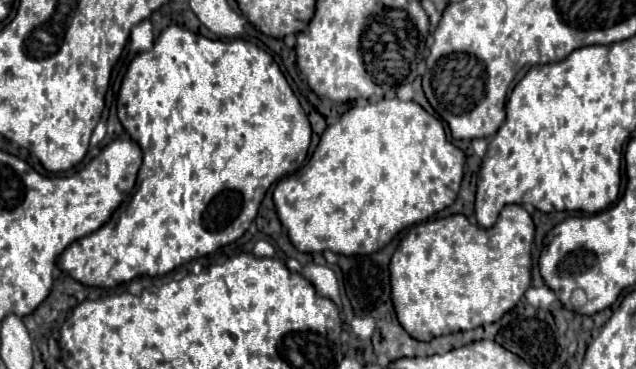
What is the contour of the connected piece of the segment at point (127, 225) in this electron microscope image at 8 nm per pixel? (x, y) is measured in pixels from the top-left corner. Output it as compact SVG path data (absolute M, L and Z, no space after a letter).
M168 26L162 30L162 34L156 38L154 48L148 52L140 52L128 66L128 72L122 80L122 88L118 94L118 118L122 122L122 126L126 128L126 132L130 134L130 138L134 142L138 142L138 146L144 152L144 162L140 168L140 184L134 192L134 196L130 196L130 200L126 202L124 208L120 208L116 212L116 216L106 222L100 230L92 232L90 236L84 236L76 242L72 242L58 258L58 266L68 272L74 280L86 284L86 286L98 286L98 288L114 288L118 284L130 282L138 276L160 276L160 274L168 274L174 268L212 254L214 250L228 246L232 242L236 242L252 224L252 220L258 214L258 208L262 204L264 194L268 192L268 188L278 182L280 178L288 176L290 172L296 172L306 156L308 156L308 146L310 146L310 122L298 102L298 98L294 96L290 84L286 82L284 74L280 72L280 66L274 62L274 58L260 50L258 46L246 42L246 40L210 40L206 36L194 34L190 30L184 30L180 26Z

